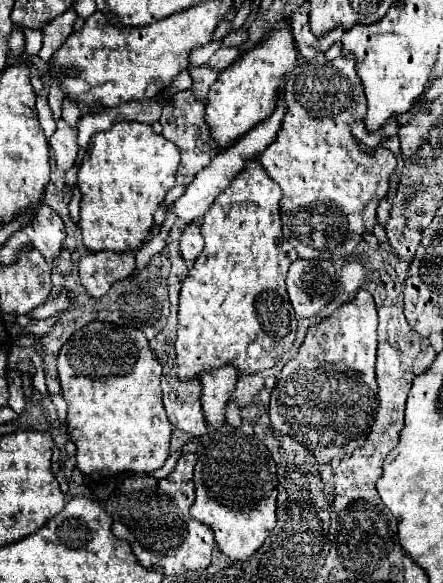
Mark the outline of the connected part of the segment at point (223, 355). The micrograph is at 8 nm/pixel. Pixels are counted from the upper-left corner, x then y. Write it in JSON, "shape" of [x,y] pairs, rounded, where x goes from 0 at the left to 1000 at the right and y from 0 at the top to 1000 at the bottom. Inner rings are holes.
{"shape":[[[567,273],[567,276],[558,276],[558,290],[553,293],[544,293],[535,304],[530,304],[530,310],[526,310],[526,317],[517,317],[517,324],[508,324],[490,341],[485,341],[485,348],[481,348],[481,355],[463,365],[463,372],[458,372],[458,386],[454,386],[454,403],[458,403],[458,410],[463,410],[463,427],[458,427],[458,434],[454,434],[454,441],[445,441],[445,448],[440,448],[440,455],[431,458],[431,465],[422,468],[422,475],[413,479],[413,485],[409,485],[409,513],[404,513],[404,557],[400,557],[400,588],[395,588],[395,602],[400,602],[400,626],[404,626],[404,636],[400,636],[400,647],[409,650],[409,654],[422,654],[422,650],[436,650],[436,647],[454,647],[458,640],[472,640],[472,636],[481,636],[481,633],[494,633],[494,630],[503,630],[503,626],[526,626],[530,633],[540,633],[540,643],[549,643],[549,640],[562,640],[562,643],[576,643],[576,640],[585,640],[585,616],[639,616],[639,609],[657,599],[657,592],[661,592],[661,585],[666,585],[666,575],[670,575],[670,547],[666,547],[666,537],[661,537],[661,527],[652,523],[652,509],[648,509],[648,499],[643,499],[643,468],[648,468],[648,461],[652,461],[652,455],[661,451],[670,443],[670,432],[661,420],[652,417],[652,413],[643,413],[643,407],[639,407],[639,400],[634,400],[634,379],[630,379],[630,341],[634,341],[634,324],[630,324],[630,317],[589,290],[589,283],[585,283],[585,276],[580,273]],[[562,578],[594,578],[594,592],[585,595],[585,616],[580,616],[580,609],[558,609],[562,605],[562,599],[558,595],[535,595],[535,588],[544,592],[544,588],[553,588],[553,581],[562,581]]]}

